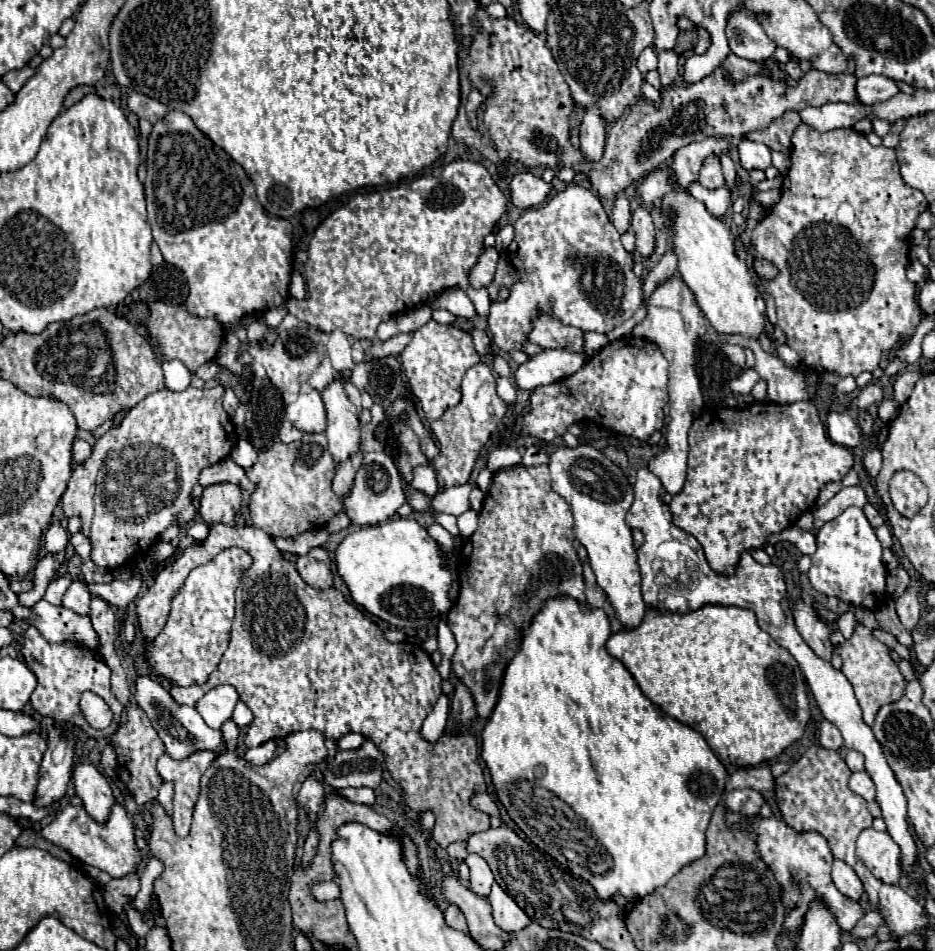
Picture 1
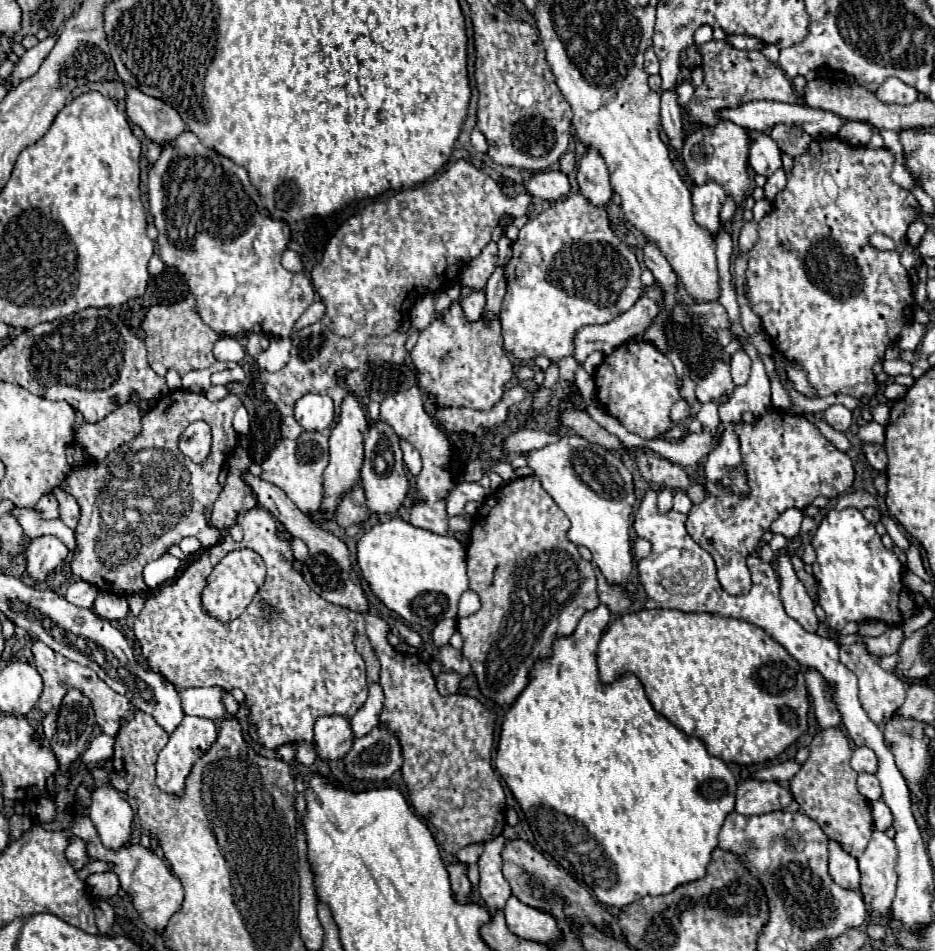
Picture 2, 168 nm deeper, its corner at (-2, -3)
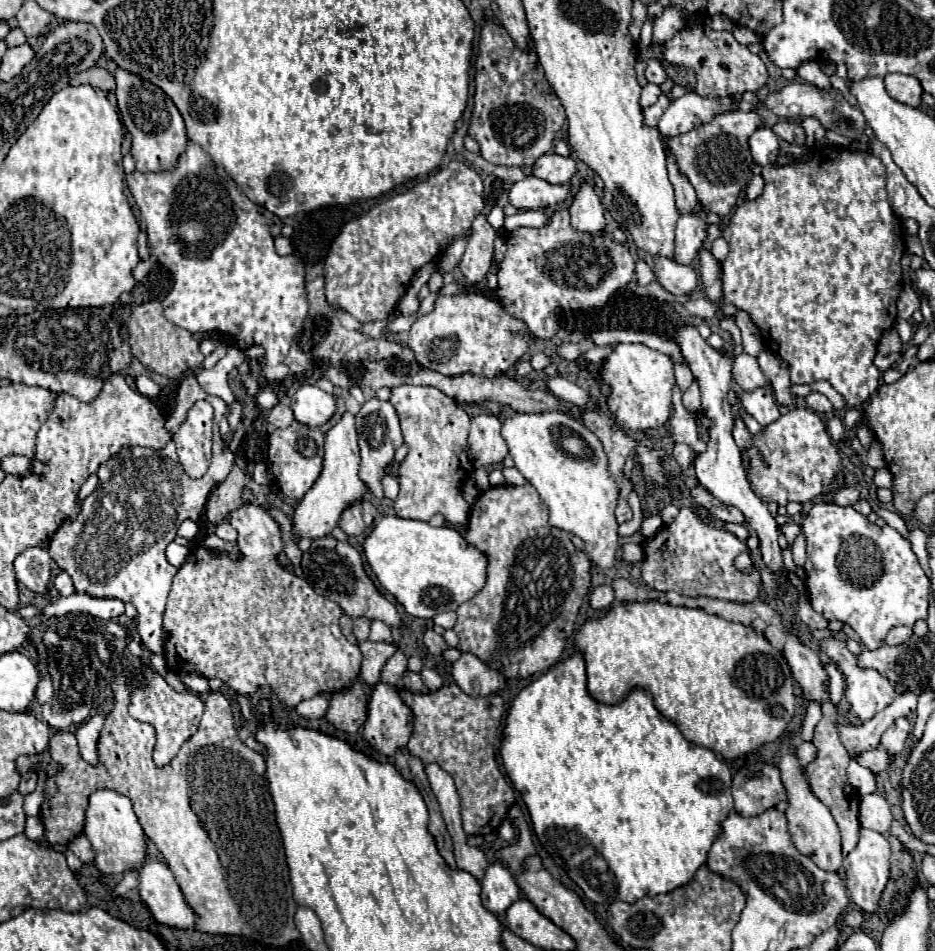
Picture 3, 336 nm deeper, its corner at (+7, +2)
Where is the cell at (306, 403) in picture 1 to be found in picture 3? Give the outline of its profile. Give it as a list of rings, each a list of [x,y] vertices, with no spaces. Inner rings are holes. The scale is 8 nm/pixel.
[[[301,385],[299,391],[293,395],[291,409],[299,423],[307,427],[319,427],[333,417],[337,405],[331,393],[325,393],[315,385]]]

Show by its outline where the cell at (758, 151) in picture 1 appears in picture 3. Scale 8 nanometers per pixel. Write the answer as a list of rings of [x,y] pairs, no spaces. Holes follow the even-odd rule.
[[[769,127],[757,129],[757,131],[751,135],[751,139],[749,139],[749,147],[751,147],[753,161],[759,163],[759,165],[775,163],[777,153],[779,153],[777,135],[775,135]]]

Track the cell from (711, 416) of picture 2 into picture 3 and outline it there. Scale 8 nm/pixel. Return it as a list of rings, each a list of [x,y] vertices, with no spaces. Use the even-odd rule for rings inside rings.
[[[559,375],[549,377],[549,379],[545,379],[545,385],[557,399],[563,399],[563,401],[569,401],[569,403],[581,405],[581,407],[591,407],[593,405],[591,395],[585,389],[577,387],[575,383],[567,381],[565,377],[559,377]]]

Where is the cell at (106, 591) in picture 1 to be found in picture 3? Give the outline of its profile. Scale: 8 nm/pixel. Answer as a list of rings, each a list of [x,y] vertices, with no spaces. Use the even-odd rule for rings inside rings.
[[[171,541],[169,545],[167,545],[167,561],[171,563],[171,565],[175,565],[175,567],[181,567],[183,563],[185,563],[185,557],[189,555],[189,549],[185,547],[185,545],[179,545],[179,543],[175,543],[175,541]]]

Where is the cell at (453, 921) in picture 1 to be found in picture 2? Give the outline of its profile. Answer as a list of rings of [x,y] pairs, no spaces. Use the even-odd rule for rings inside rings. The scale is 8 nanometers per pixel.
[[[456,862],[448,868],[450,872],[450,884],[452,884],[452,892],[454,892],[454,898],[460,902],[460,904],[468,904],[468,896],[470,896],[470,882],[468,882],[468,876],[464,872],[464,864]]]

